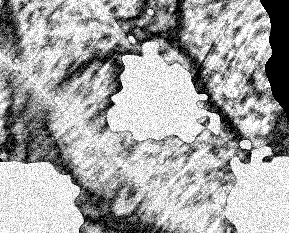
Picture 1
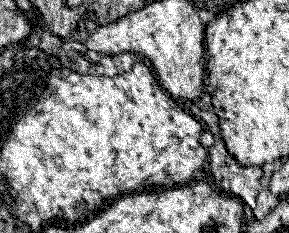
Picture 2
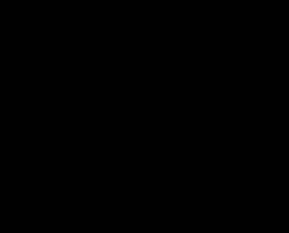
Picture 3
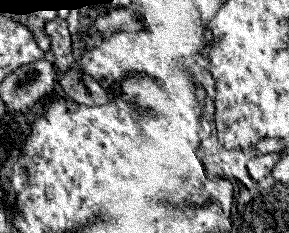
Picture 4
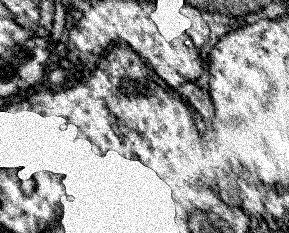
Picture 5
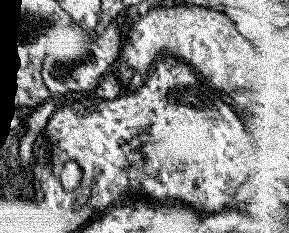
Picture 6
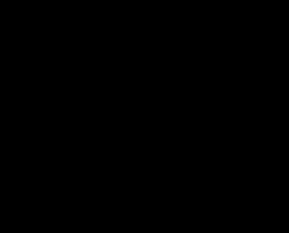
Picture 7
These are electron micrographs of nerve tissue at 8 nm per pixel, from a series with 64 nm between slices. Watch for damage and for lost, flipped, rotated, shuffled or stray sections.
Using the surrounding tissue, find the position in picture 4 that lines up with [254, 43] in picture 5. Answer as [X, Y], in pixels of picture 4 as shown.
[261, 7]

